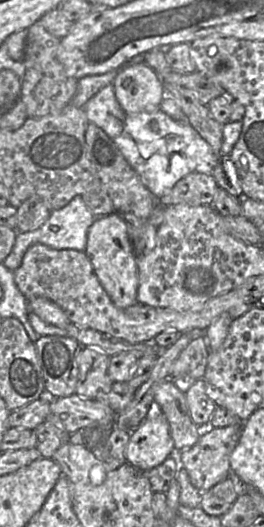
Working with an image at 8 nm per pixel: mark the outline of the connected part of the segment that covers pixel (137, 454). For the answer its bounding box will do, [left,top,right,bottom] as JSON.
[125,406,173,472]

